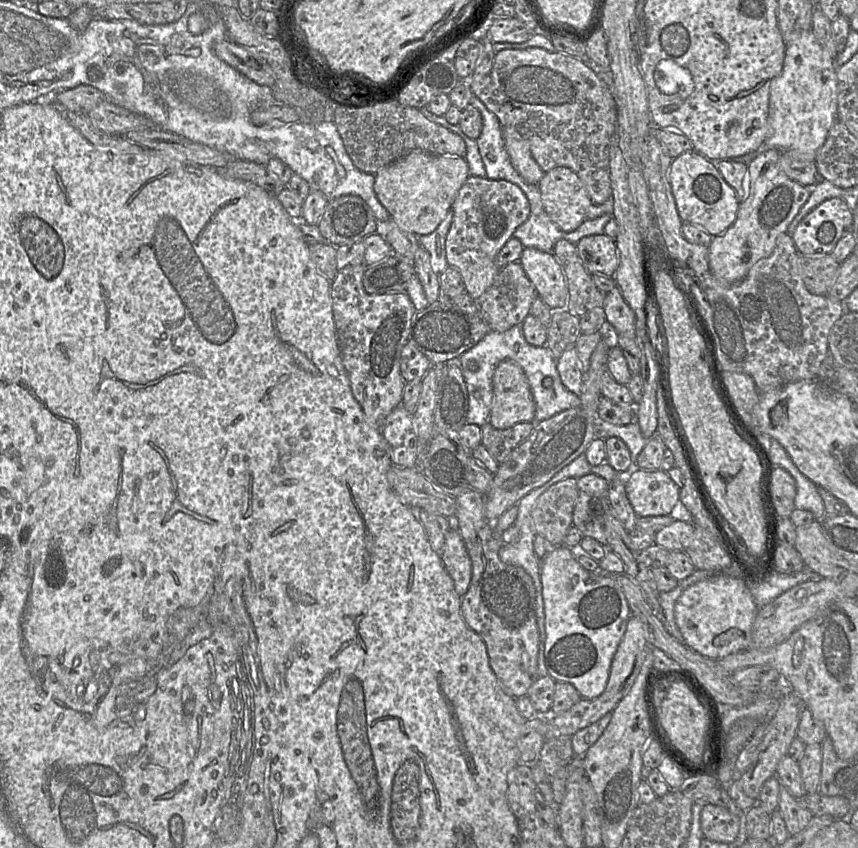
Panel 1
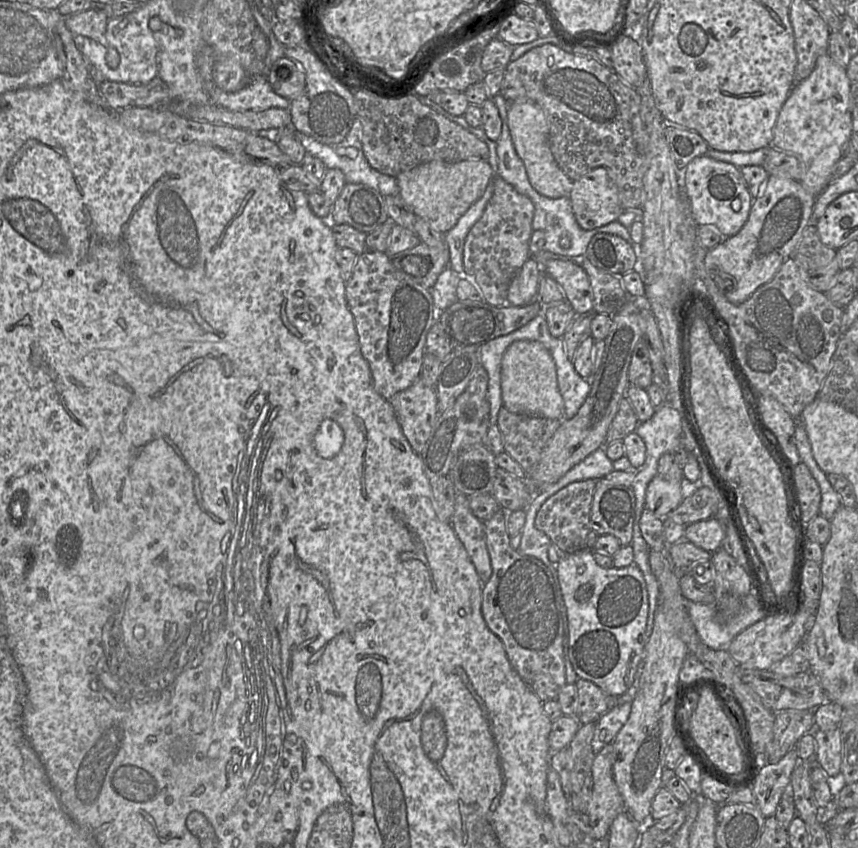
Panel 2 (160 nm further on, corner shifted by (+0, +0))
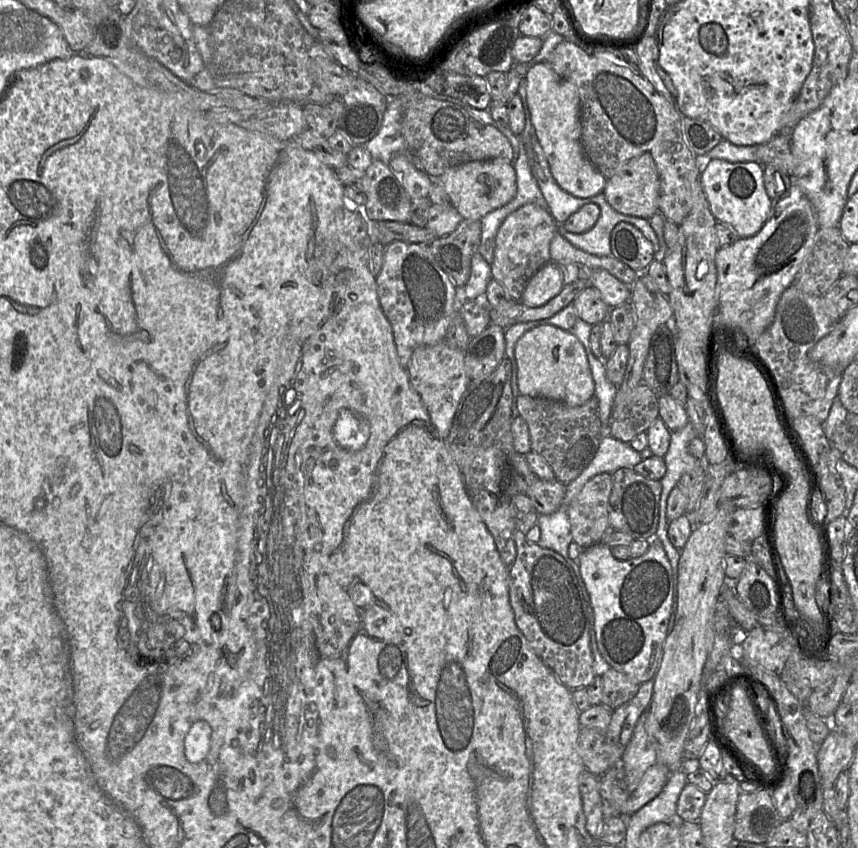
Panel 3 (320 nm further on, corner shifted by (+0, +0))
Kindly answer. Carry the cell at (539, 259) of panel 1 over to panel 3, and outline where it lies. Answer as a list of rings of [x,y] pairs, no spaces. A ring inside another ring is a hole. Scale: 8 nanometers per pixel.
[[[587,269],[583,277],[588,278],[589,286],[597,288],[602,300],[611,308],[629,302],[631,286],[601,269]]]

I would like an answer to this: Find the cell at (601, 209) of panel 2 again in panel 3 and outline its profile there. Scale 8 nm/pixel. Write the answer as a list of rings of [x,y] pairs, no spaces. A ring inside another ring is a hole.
[[[644,153],[622,165],[617,172],[607,178],[602,194],[610,206],[621,214],[649,219],[658,213],[660,179],[652,156]]]

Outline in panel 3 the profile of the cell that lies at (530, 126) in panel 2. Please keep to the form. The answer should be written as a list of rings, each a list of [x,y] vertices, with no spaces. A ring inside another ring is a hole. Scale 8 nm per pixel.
[[[547,61],[530,64],[525,83],[526,119],[527,114],[530,115],[535,135],[557,184],[578,198],[602,193],[607,178],[589,161],[581,143],[580,98],[576,86],[561,78]]]

